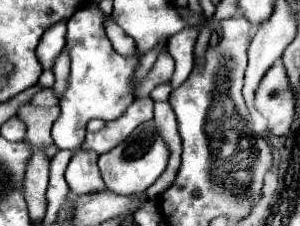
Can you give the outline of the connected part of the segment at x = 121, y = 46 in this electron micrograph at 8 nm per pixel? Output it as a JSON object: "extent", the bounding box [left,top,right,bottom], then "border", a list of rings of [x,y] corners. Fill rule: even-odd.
{"extent":[105,17,137,57],"border":[[[107,17],[105,27],[107,27],[105,33],[107,33],[109,41],[113,43],[113,47],[115,47],[115,51],[117,51],[119,55],[123,55],[123,57],[131,57],[131,53],[137,51],[137,49],[135,49],[135,41],[133,41],[129,35],[125,35],[123,29],[117,27],[109,17]]]}

